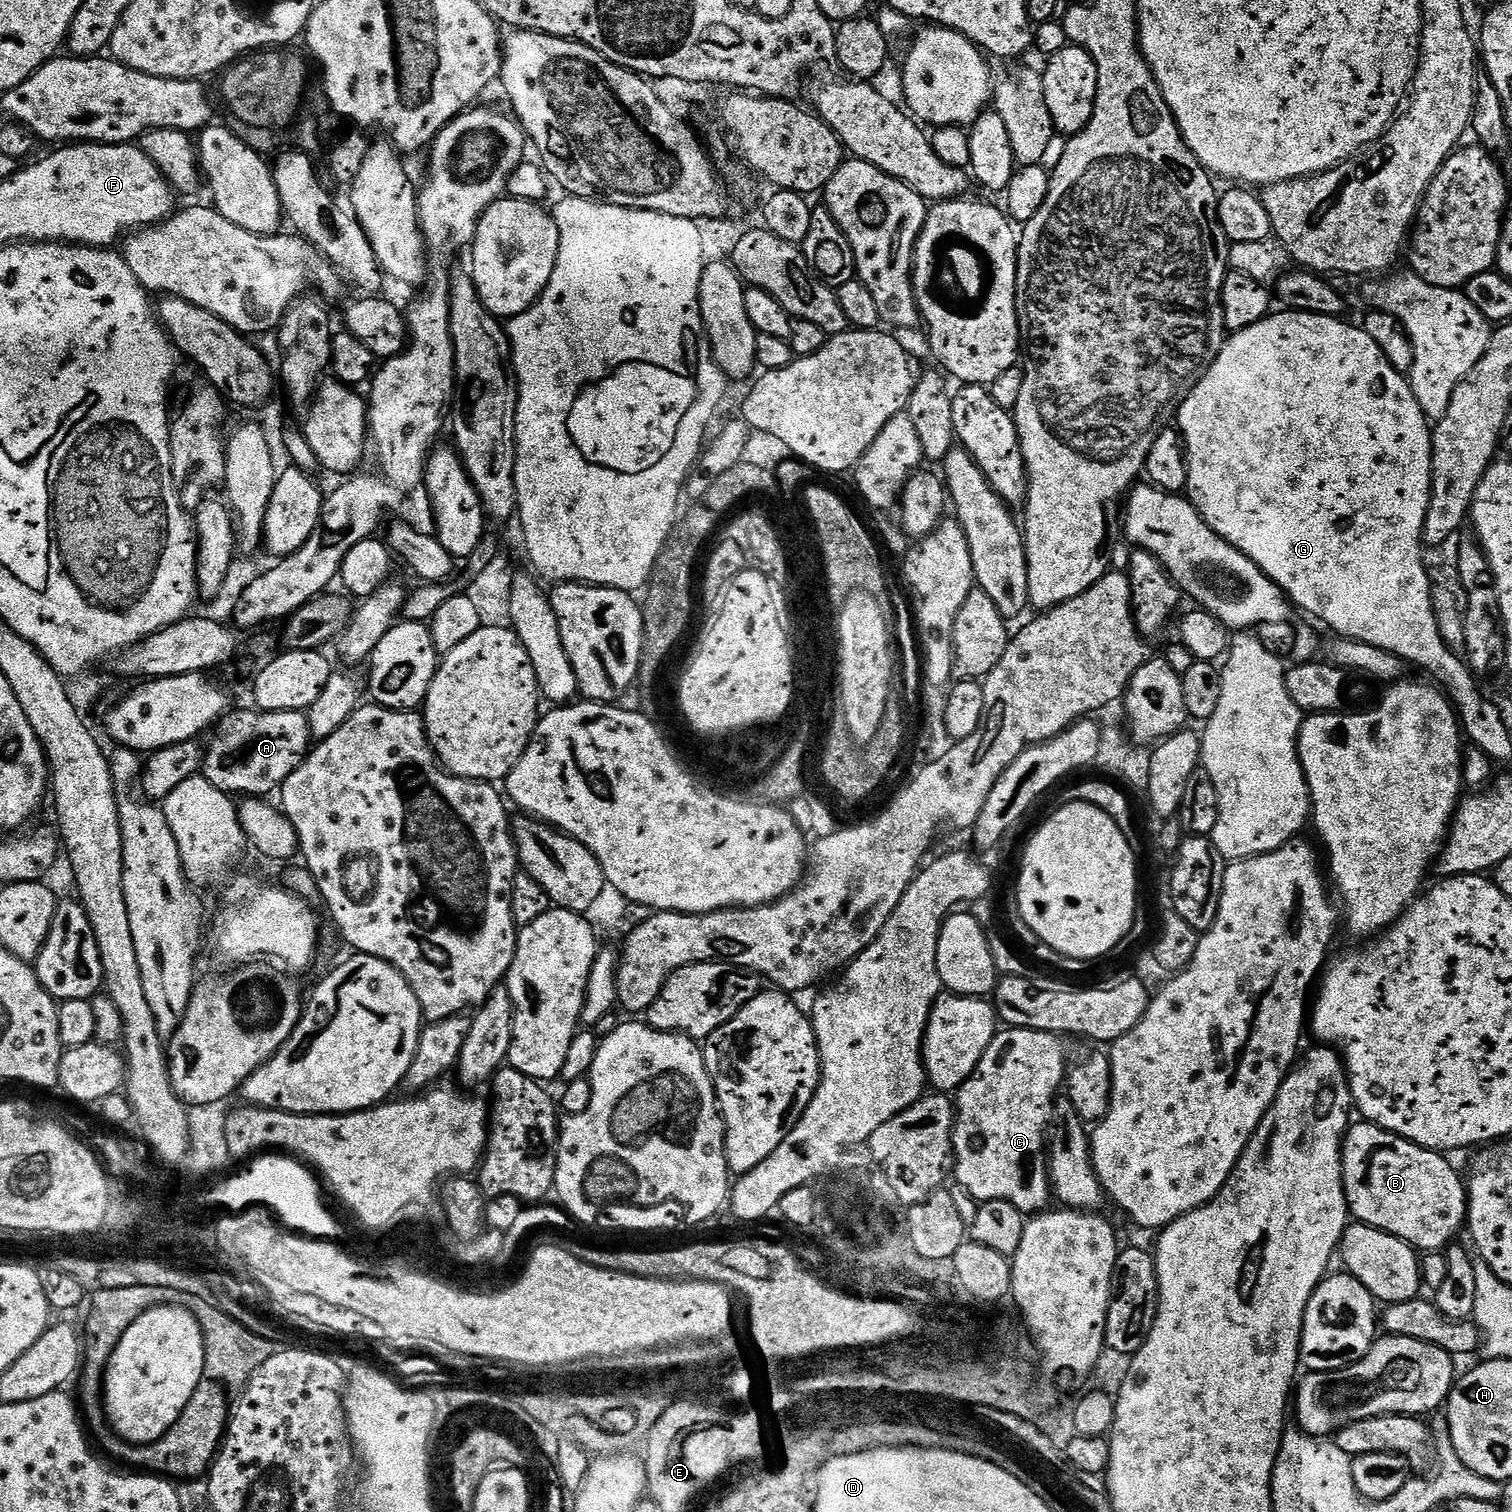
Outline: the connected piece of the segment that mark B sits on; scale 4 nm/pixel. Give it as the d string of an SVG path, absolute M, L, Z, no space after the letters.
M1359 1123L1349 1127L1342 1150L1342 1178L1351 1219L1402 1238L1421 1253L1444 1252L1468 1218L1468 1189L1448 1161L1451 1159L1376 1124Z

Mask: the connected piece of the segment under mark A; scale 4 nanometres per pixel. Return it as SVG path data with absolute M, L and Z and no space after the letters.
M235 710L229 711L227 715L223 717L215 725L214 733L216 737L213 738L209 744L206 744L206 751L204 754L204 767L202 769L202 775L213 783L214 786L220 791L224 791L232 798L268 798L272 795L279 793L280 787L286 782L286 778L290 778L290 774L294 774L294 770L298 770L298 766L302 766L302 762L306 759L309 752L314 747L314 739L311 734L310 722L308 721L307 711L295 712L294 710L282 710L281 712L261 712L259 710L251 710L252 712L235 712Z

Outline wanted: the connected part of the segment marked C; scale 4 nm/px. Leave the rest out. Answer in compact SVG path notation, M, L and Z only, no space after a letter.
M1005 1027L997 1031L974 1074L970 1074L967 1082L955 1093L956 1126L952 1130L954 1180L976 1201L1005 1200L1018 1206L1018 1210L1025 1214L1039 1214L1049 1207L1048 1199L1051 1201L1054 1193L1052 1181L1048 1178L1046 1133L1052 1123L1052 1109L1065 1087L1070 1067L1068 1048L1064 1044L1067 1043L1052 1032Z

